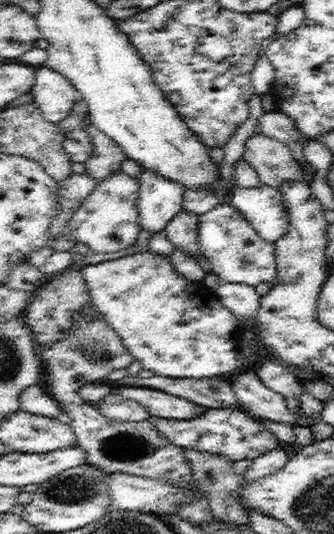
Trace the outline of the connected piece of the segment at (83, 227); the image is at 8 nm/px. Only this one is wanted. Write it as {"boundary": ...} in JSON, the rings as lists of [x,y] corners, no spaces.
{"boundary":[[[116,173],[106,178],[85,200],[70,221],[68,231],[78,240],[88,244],[94,254],[112,254],[130,248],[138,242],[142,227],[140,210],[141,179],[131,174]]]}

